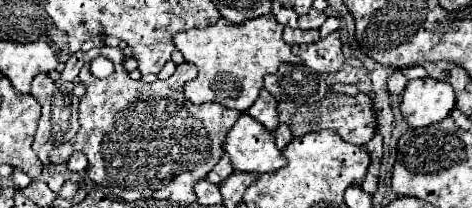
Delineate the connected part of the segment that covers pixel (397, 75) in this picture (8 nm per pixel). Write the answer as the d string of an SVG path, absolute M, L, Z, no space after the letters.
M395 71L395 73L389 77L389 83L387 83L389 93L393 93L393 95L401 95L401 93L405 91L405 85L407 85L407 83L409 83L407 77L405 77L401 71Z

